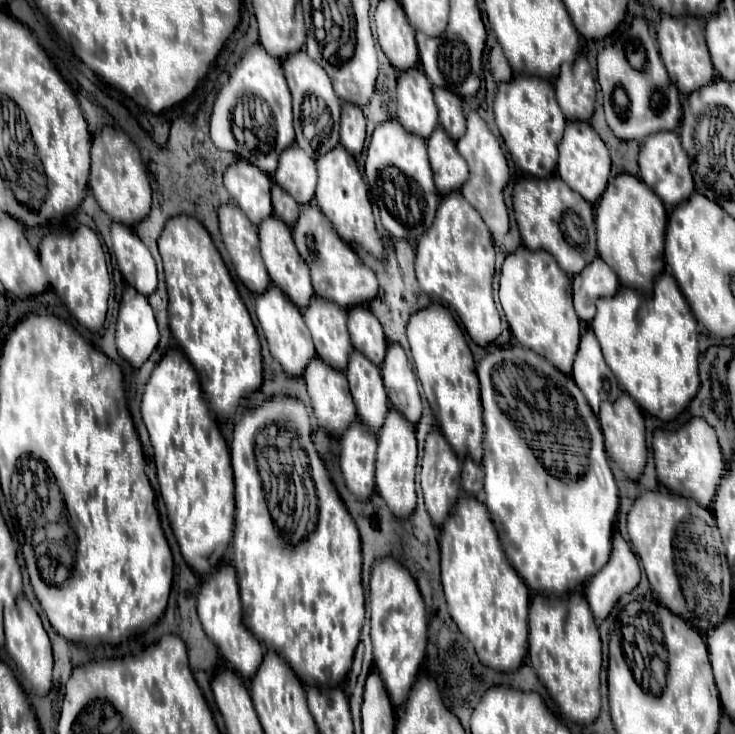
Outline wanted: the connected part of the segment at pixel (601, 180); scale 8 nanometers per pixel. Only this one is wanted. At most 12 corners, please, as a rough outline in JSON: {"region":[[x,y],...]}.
{"region":[[569,121],[557,173],[585,201],[607,187],[611,159],[589,121]]}

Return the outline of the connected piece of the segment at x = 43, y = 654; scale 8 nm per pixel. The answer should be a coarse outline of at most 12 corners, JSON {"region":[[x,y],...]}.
{"region":[[25,595],[5,611],[5,649],[45,695],[51,641]]}

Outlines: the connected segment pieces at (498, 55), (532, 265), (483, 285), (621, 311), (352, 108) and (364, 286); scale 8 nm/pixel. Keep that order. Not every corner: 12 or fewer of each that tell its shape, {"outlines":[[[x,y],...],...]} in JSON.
{"outlines":[[[501,45],[489,53],[489,69],[493,79],[509,81],[513,71],[501,53]],[[521,245],[499,299],[519,345],[571,373],[579,317],[555,257]],[[459,191],[417,243],[421,289],[499,337],[493,239]],[[669,273],[591,327],[621,389],[671,421],[700,385],[697,321]],[[341,105],[341,145],[359,155],[365,115],[359,105]],[[315,203],[293,241],[319,297],[349,309],[379,285]]]}

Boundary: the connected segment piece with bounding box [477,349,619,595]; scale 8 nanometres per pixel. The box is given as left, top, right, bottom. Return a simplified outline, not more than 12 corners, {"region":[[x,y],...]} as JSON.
{"region":[[477,367],[485,505],[531,593],[609,559],[611,473],[551,475]]}

